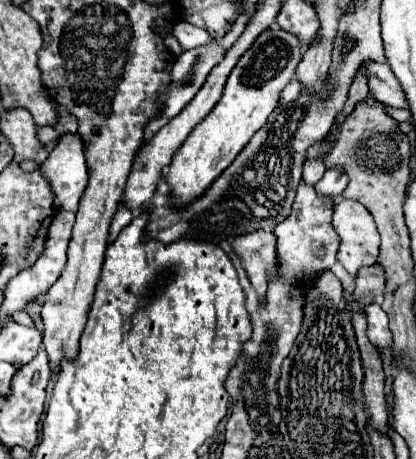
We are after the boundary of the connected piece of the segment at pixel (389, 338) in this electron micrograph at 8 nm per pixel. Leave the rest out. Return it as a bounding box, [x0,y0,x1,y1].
[365,303,393,347]

